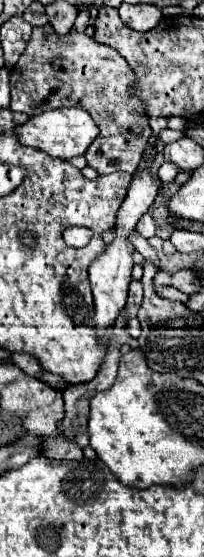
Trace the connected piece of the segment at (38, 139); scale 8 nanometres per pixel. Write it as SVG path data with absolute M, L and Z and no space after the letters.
M62 107L62 109L44 111L40 115L34 115L24 125L16 127L16 133L24 145L36 147L58 159L72 159L72 157L84 155L88 145L92 145L92 141L98 137L100 131L96 129L96 123L92 121L88 111L82 111L80 107Z

